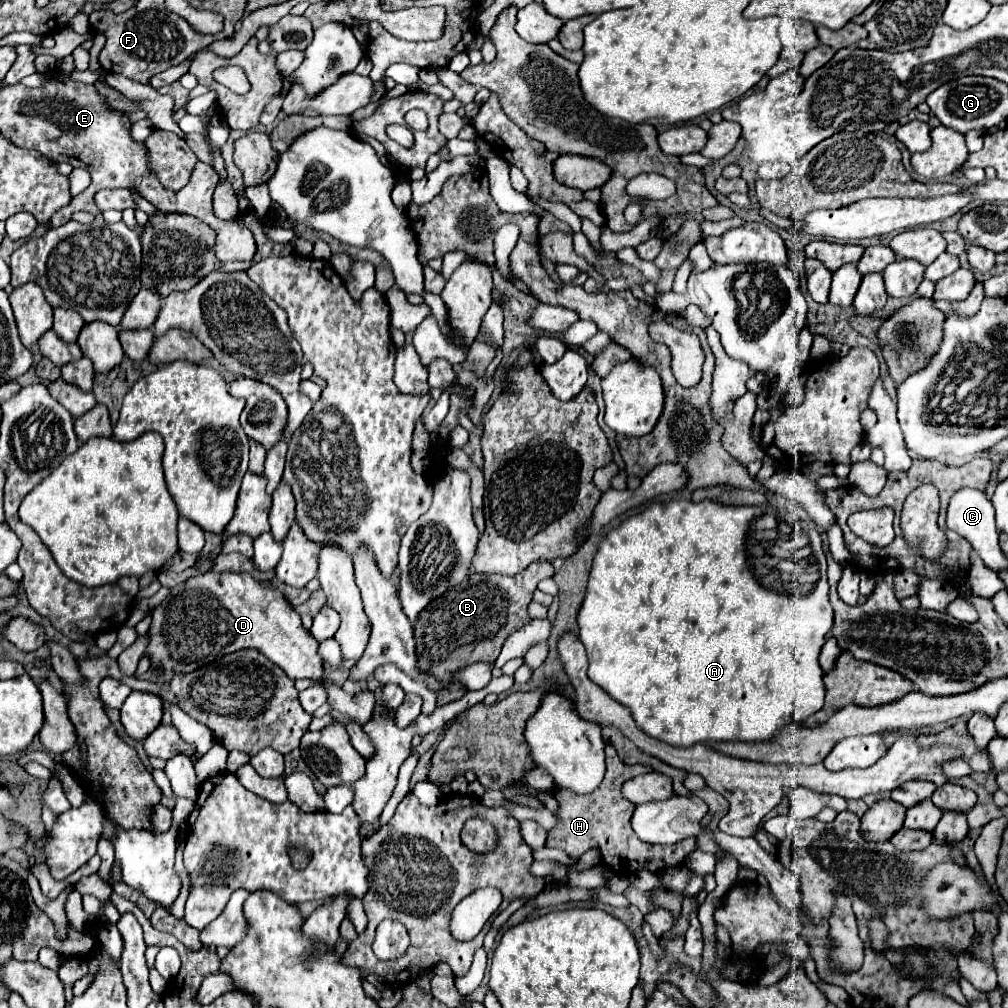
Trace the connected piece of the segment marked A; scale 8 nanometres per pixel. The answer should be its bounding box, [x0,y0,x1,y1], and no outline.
[577,499,833,747]

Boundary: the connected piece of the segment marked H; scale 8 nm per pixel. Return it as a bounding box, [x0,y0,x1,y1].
[547,745,683,873]

